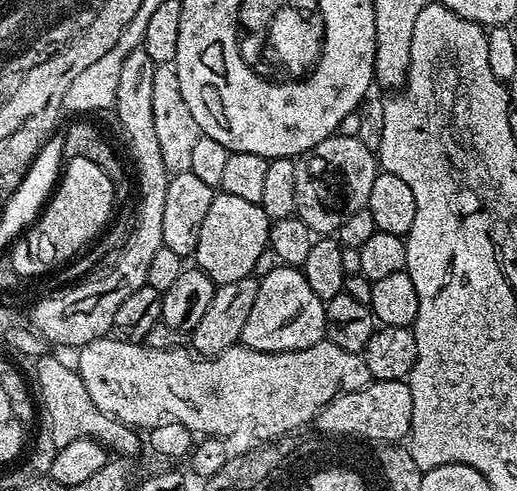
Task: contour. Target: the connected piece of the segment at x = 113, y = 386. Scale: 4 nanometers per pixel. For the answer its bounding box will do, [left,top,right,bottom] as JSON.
[76,337,372,443]

